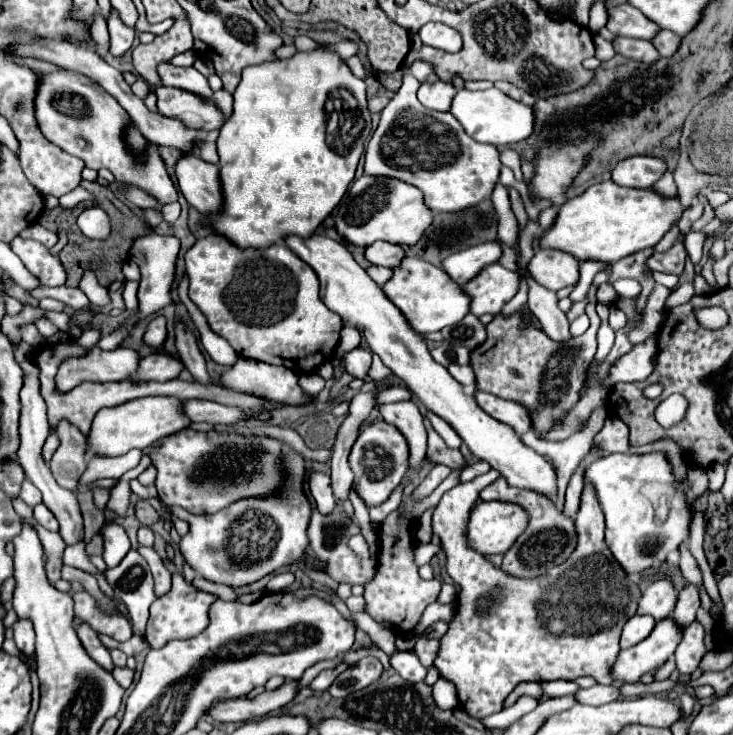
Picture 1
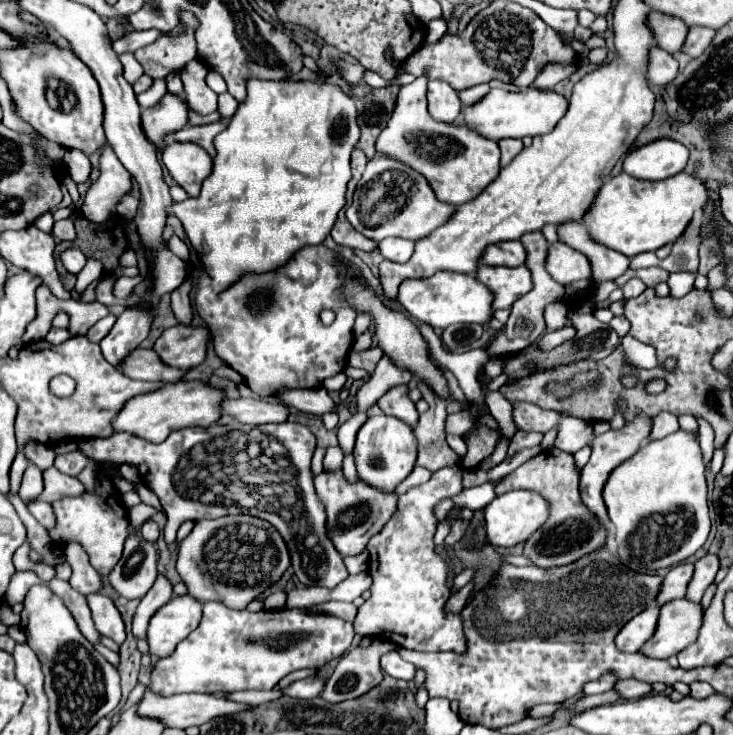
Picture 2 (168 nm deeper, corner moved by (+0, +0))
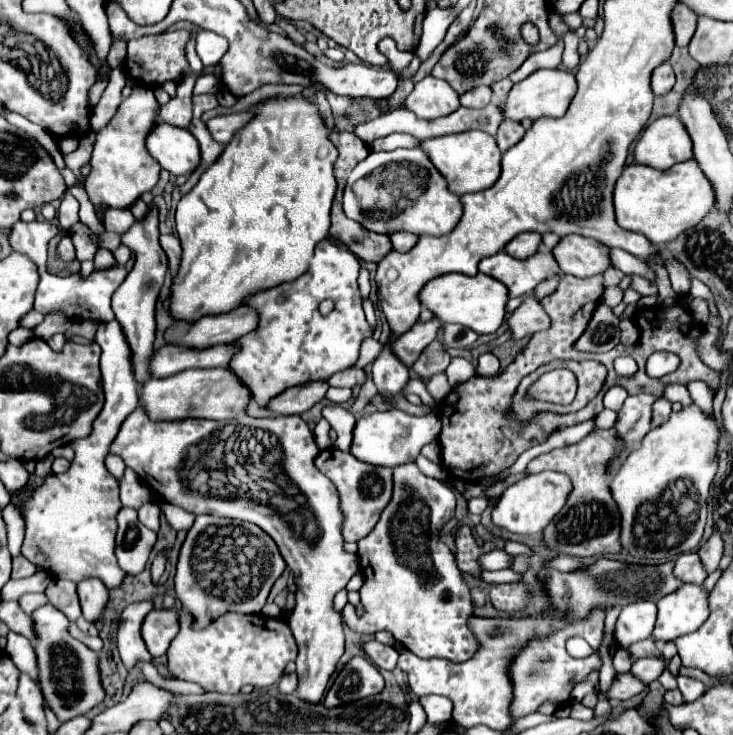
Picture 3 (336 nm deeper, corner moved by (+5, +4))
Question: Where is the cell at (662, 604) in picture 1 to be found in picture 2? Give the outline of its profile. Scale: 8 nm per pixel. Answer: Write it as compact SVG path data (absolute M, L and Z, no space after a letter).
M692 562L674 566L666 574L664 584L662 584L662 590L660 590L658 598L656 598L656 602L658 604L664 604L664 602L670 602L674 598L684 598L686 596L686 586L688 586L692 574L694 574L694 564Z

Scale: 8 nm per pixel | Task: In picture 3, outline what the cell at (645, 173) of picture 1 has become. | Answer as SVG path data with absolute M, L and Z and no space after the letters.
M663 116L663 118L657 118L655 122L651 122L641 132L641 136L635 142L633 154L635 154L635 164L651 166L655 170L669 170L673 164L689 160L693 156L691 150L693 150L691 140L689 140L689 134L685 132L685 126L681 124L681 120L677 116Z

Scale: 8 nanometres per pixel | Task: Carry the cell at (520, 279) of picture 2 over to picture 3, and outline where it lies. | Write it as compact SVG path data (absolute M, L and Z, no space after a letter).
M497 252L479 262L479 272L505 284L509 288L509 298L533 292L533 288L549 274L561 274L549 252L535 252L525 260L515 260L505 252Z

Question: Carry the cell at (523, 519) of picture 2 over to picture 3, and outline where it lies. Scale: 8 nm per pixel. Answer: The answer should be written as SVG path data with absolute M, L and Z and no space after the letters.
M539 472L533 476L525 476L519 482L511 484L495 502L491 520L497 528L503 528L513 534L539 534L553 516L563 508L569 494L569 478L557 472Z

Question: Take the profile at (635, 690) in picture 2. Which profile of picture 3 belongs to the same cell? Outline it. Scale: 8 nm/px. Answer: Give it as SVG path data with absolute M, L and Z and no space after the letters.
M639 658L631 666L631 674L637 680L641 680L645 686L649 686L653 680L657 680L663 670L665 670L663 658Z

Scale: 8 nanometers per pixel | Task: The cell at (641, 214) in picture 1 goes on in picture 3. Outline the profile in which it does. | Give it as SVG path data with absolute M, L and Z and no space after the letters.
M695 160L675 164L665 172L639 164L625 166L613 192L617 224L629 232L643 234L653 246L675 240L687 228L693 228L715 204L713 188Z

